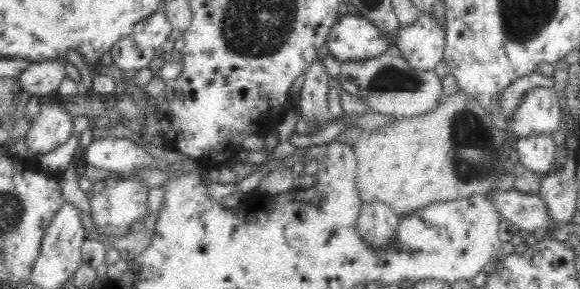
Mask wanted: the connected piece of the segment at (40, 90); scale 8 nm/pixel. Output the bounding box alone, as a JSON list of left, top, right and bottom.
[17,60,66,96]

